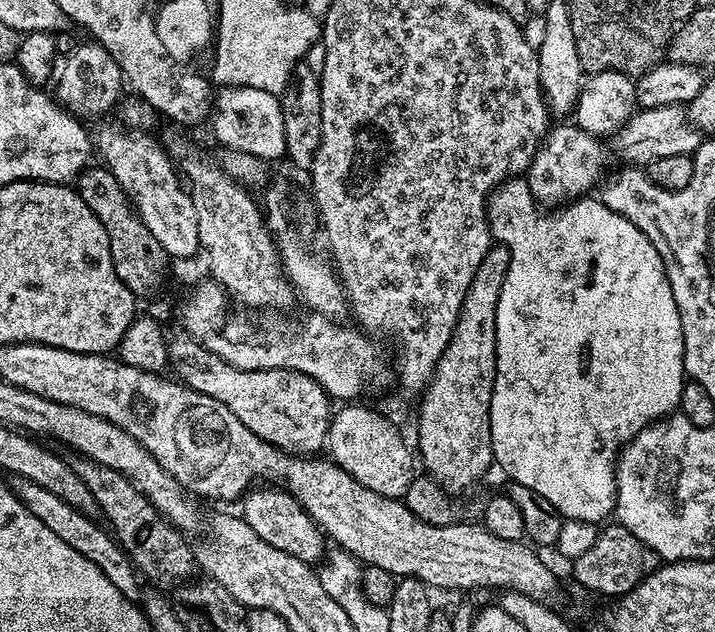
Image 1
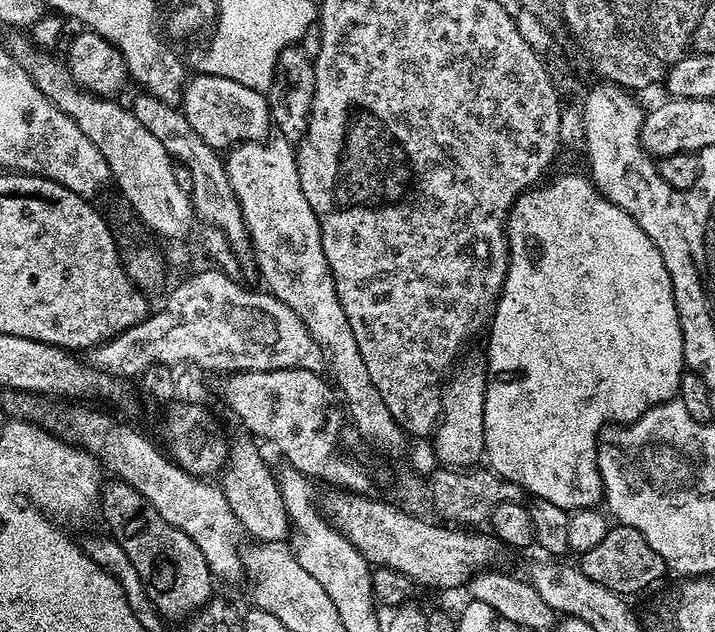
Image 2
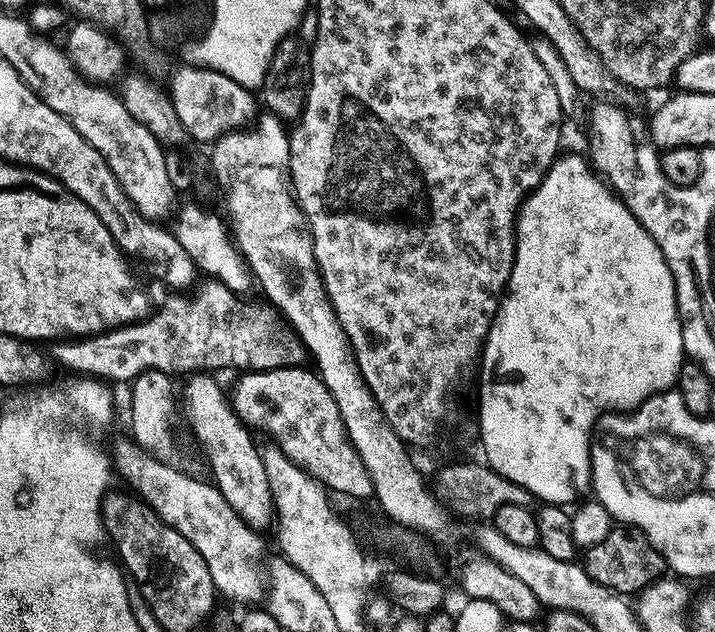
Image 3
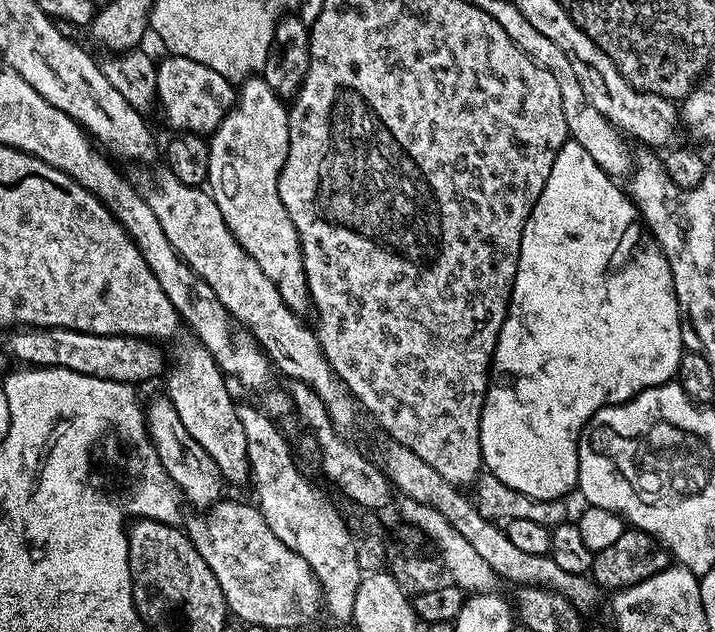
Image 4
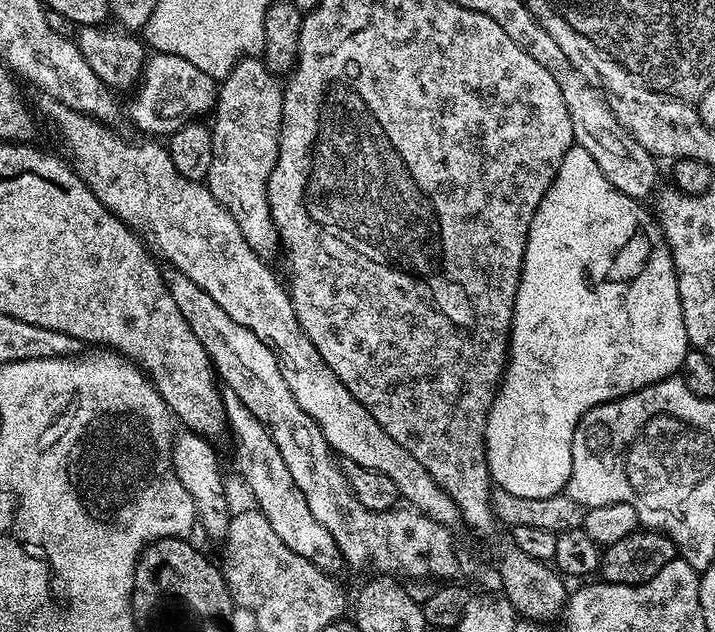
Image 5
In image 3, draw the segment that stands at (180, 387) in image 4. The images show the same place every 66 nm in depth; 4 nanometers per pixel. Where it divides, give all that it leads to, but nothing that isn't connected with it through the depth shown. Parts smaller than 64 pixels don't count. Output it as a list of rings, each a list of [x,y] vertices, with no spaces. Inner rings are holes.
[[[192,374],[187,377],[188,385],[182,394],[182,408],[188,411],[188,424],[196,435],[198,443],[208,455],[208,468],[216,489],[230,502],[230,506],[252,528],[264,530],[274,520],[272,491],[266,482],[266,466],[262,466],[261,449],[252,441],[253,433],[243,420],[236,415],[229,397],[224,396],[220,384],[212,374]],[[252,435],[252,436],[251,436]]]

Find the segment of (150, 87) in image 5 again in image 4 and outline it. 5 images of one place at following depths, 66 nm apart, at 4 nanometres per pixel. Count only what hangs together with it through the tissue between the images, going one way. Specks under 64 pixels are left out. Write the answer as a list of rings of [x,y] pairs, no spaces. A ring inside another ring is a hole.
[[[171,54],[165,55],[165,60],[162,59],[158,64],[158,80],[156,82],[156,99],[158,101],[158,108],[164,111],[164,116],[168,119],[168,124],[174,130],[187,130],[189,133],[197,134],[211,134],[215,132],[217,126],[222,122],[222,118],[226,118],[226,114],[231,110],[232,105],[236,103],[237,89],[234,87],[233,81],[222,78],[222,74],[218,74],[218,70],[210,70],[210,66],[202,66],[195,64],[190,58],[182,58],[181,56],[173,56]]]

